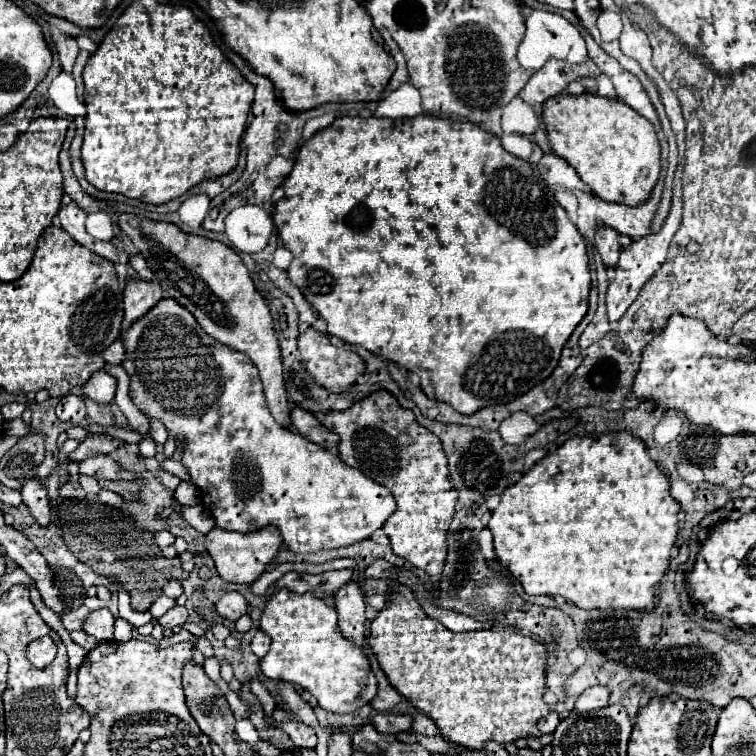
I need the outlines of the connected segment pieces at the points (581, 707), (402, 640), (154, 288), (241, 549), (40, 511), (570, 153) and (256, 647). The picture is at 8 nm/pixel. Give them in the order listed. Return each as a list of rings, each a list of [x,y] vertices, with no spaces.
[[[592,686],[582,692],[582,696],[574,704],[574,712],[588,712],[588,710],[598,710],[608,706],[610,698],[610,688],[606,686]]]
[[[396,584],[396,592],[390,596],[392,602],[388,602],[378,618],[370,622],[368,642],[394,690],[408,698],[418,712],[424,712],[428,718],[432,718],[448,742],[468,750],[484,750],[484,744],[490,740],[508,744],[516,742],[518,738],[542,736],[536,724],[550,712],[542,698],[546,690],[544,644],[538,644],[532,638],[514,632],[512,628],[456,634],[446,630],[438,620],[426,616],[408,586]]]
[[[130,280],[124,288],[124,318],[132,324],[146,316],[164,298],[162,288],[156,282]]]
[[[274,526],[256,530],[250,534],[236,534],[236,532],[224,532],[220,528],[214,528],[212,532],[206,534],[206,540],[204,540],[208,554],[214,558],[218,574],[226,582],[234,582],[234,584],[252,584],[254,580],[258,580],[264,568],[270,562],[274,562],[282,544],[284,542],[282,542],[280,530],[276,530]]]
[[[32,478],[26,482],[24,490],[20,490],[24,504],[28,506],[30,514],[34,516],[34,520],[46,528],[52,524],[52,514],[50,514],[50,506],[48,506],[48,498],[46,498],[46,486],[42,478]]]
[[[562,94],[544,104],[548,140],[556,156],[564,158],[582,182],[602,200],[644,204],[660,178],[660,142],[654,126],[628,104],[596,94]]]
[[[258,630],[250,646],[252,646],[252,652],[254,652],[258,658],[264,658],[266,652],[268,652],[268,648],[270,648],[270,636],[268,636],[266,632]]]

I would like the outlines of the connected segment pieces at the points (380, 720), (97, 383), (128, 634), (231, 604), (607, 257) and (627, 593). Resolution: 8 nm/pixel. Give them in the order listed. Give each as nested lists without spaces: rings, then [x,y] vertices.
[[[376,712],[372,718],[372,724],[378,732],[386,734],[398,734],[406,732],[412,724],[412,718],[408,714],[396,714],[396,712]]]
[[[106,368],[100,372],[94,372],[90,380],[84,384],[84,396],[92,398],[94,402],[100,402],[100,404],[112,402],[114,394],[116,394],[116,378],[110,376]]]
[[[118,618],[116,620],[116,642],[128,642],[130,638],[132,638],[132,624],[128,624],[126,620],[122,620],[122,618]]]
[[[226,592],[216,602],[216,610],[218,610],[220,616],[224,616],[228,620],[236,620],[236,618],[240,618],[240,616],[244,616],[248,612],[248,602],[238,592]]]
[[[598,228],[596,230],[596,248],[608,268],[616,268],[618,256],[620,256],[620,242],[618,232],[612,232],[612,228]]]
[[[612,432],[602,436],[576,436],[566,440],[556,452],[550,452],[538,464],[534,464],[516,484],[508,486],[502,494],[498,508],[492,512],[488,528],[494,534],[494,550],[498,554],[498,562],[506,566],[522,584],[526,594],[546,594],[546,596],[562,596],[568,602],[576,604],[584,610],[606,610],[606,608],[624,608],[624,610],[644,610],[654,612],[656,608],[656,594],[654,588],[660,584],[662,576],[668,572],[670,566],[670,552],[678,540],[678,512],[680,504],[670,496],[670,480],[658,468],[658,464],[648,456],[644,442],[630,432]]]

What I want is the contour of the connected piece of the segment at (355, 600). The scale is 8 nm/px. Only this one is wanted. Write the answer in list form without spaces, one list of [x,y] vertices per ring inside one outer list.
[[[350,580],[334,594],[334,600],[340,630],[348,640],[362,646],[366,640],[366,614],[364,614],[364,596],[358,584]]]

